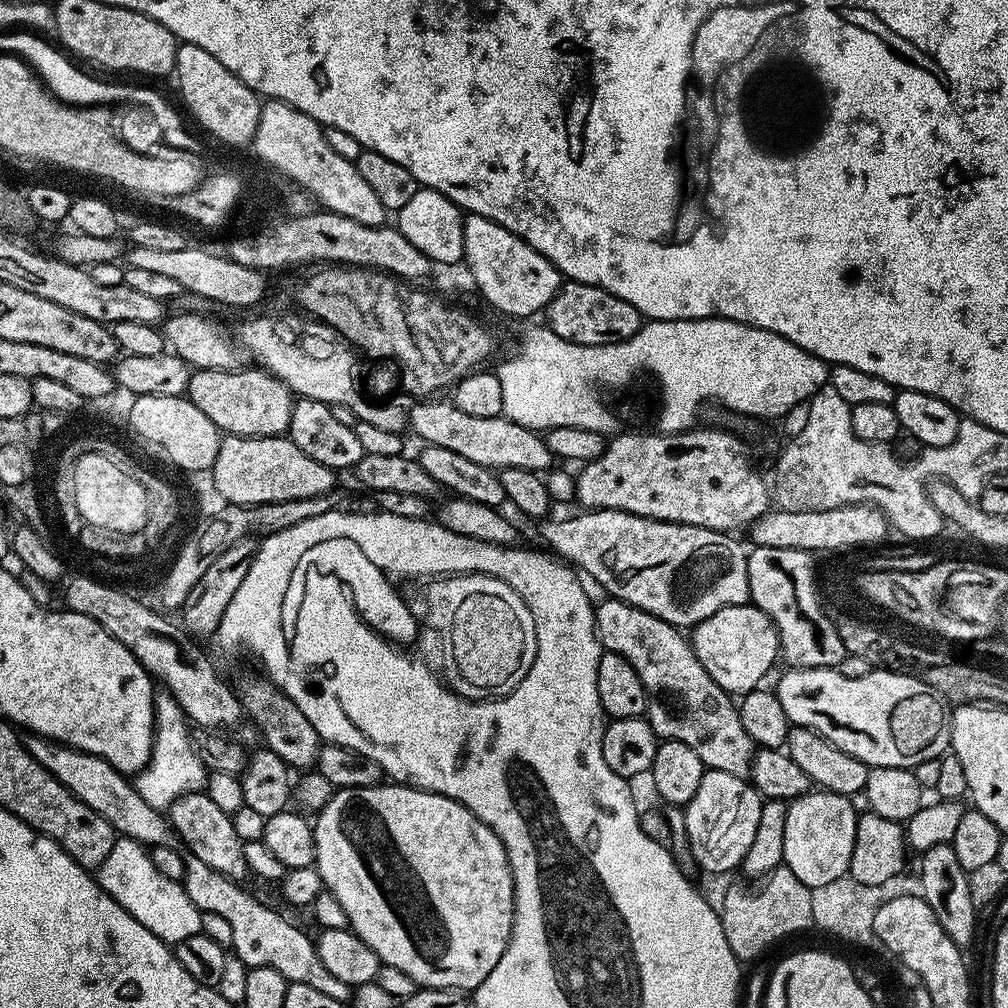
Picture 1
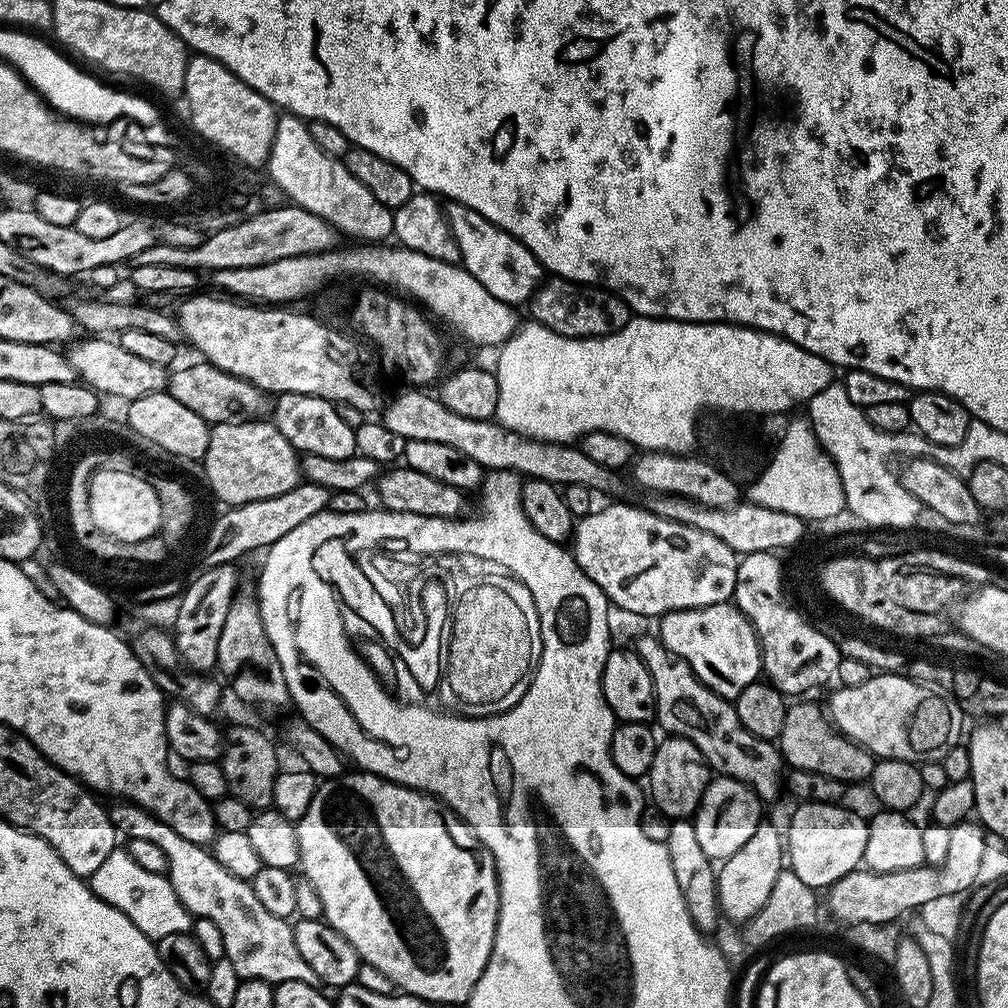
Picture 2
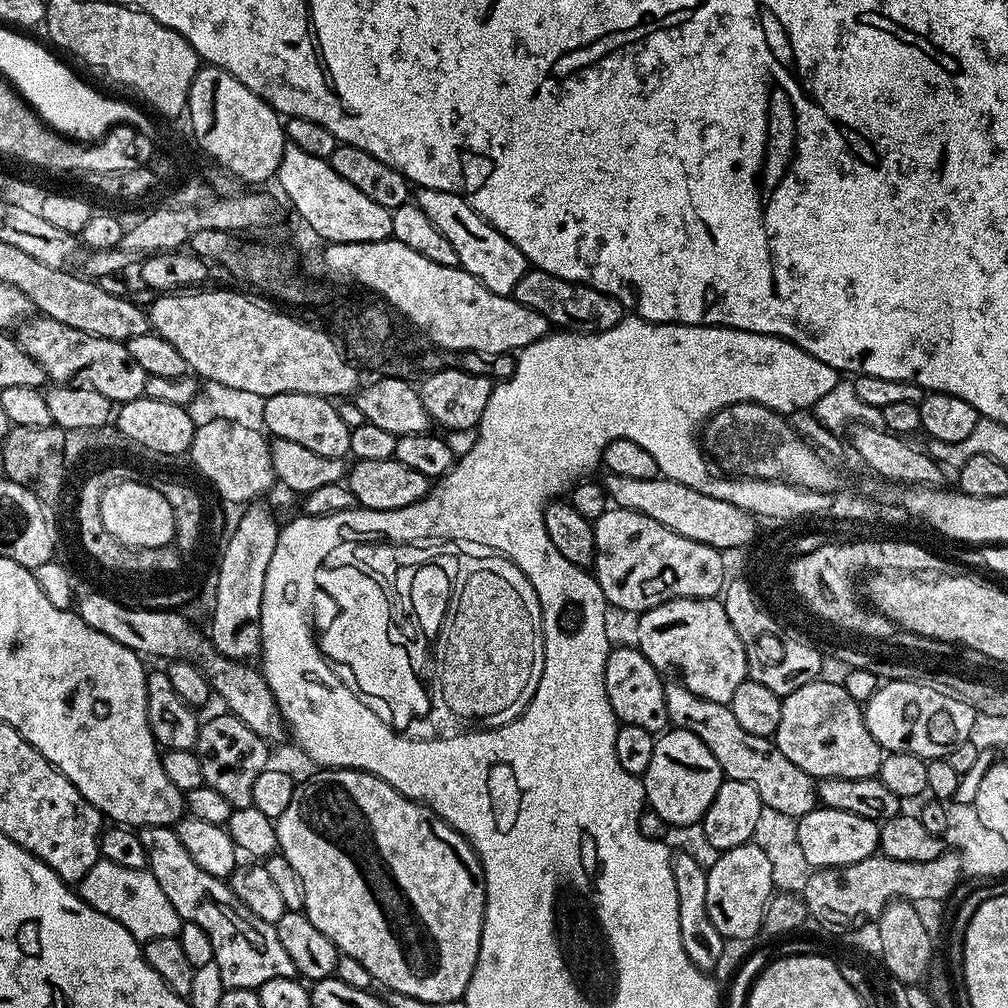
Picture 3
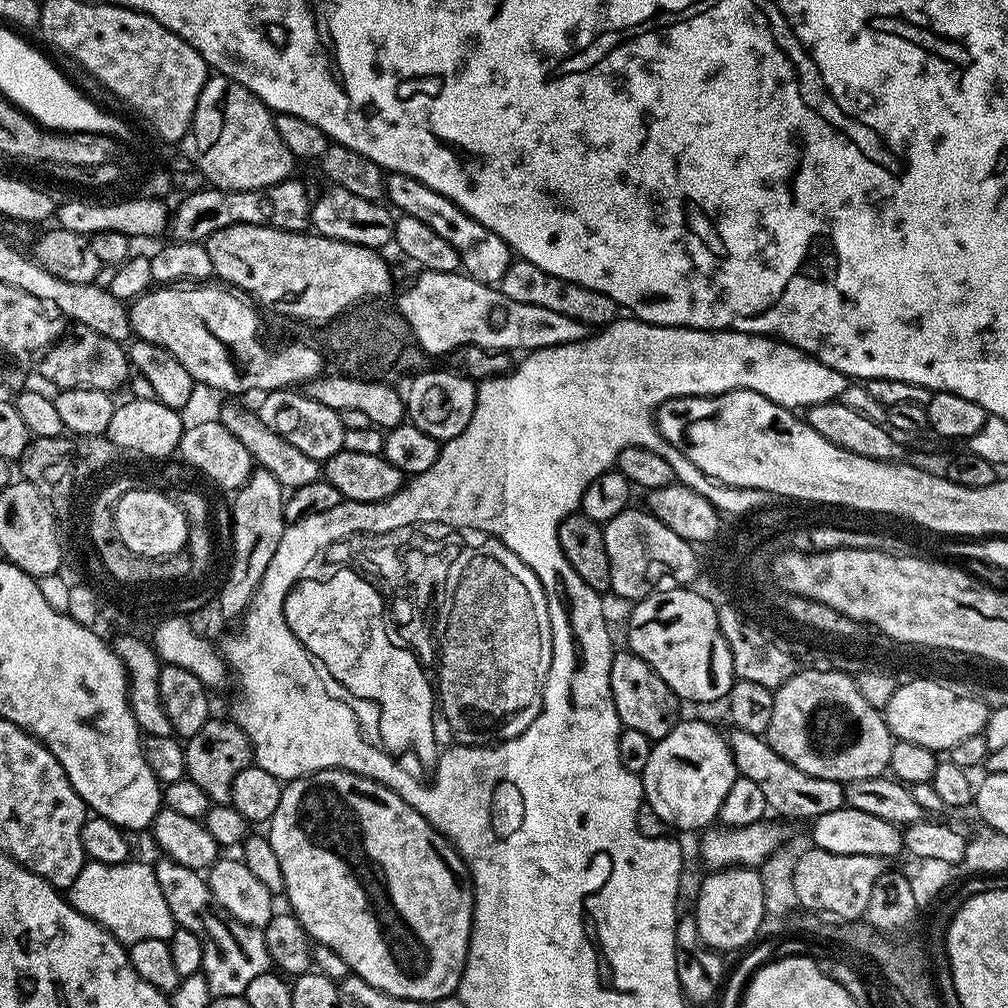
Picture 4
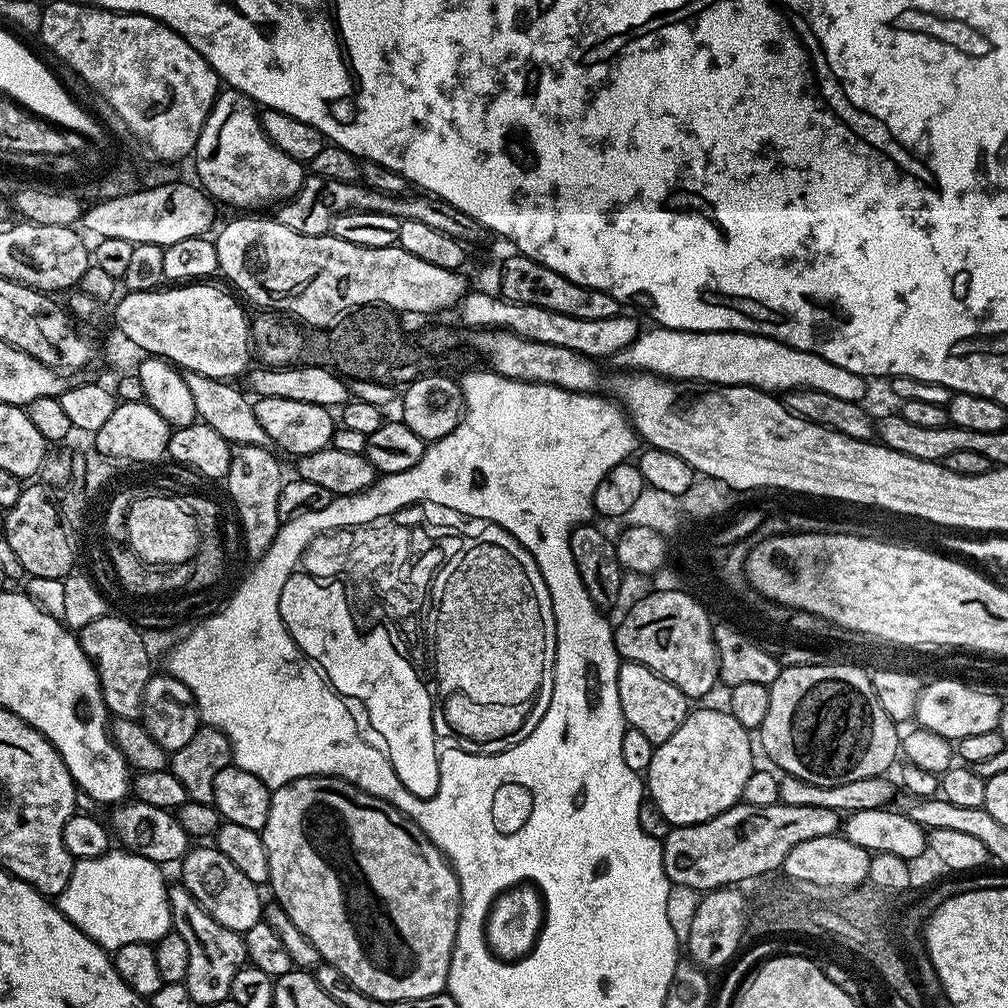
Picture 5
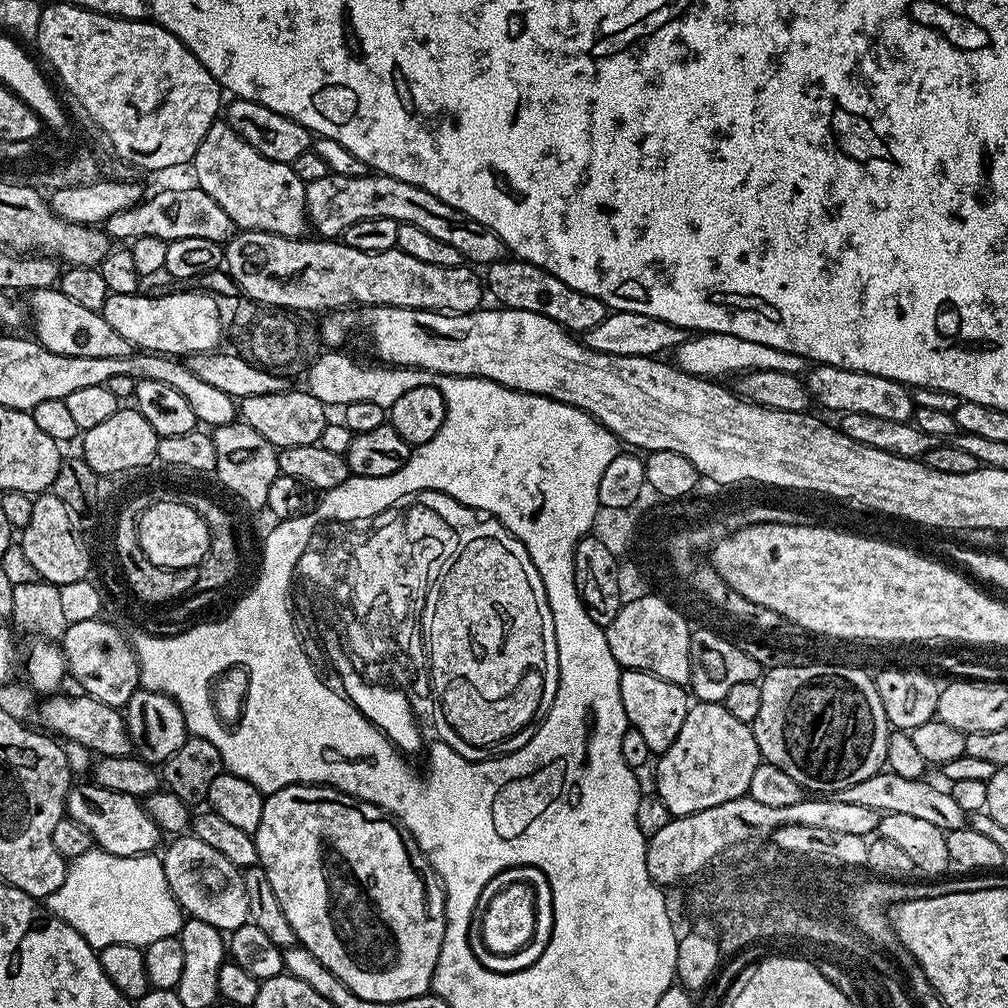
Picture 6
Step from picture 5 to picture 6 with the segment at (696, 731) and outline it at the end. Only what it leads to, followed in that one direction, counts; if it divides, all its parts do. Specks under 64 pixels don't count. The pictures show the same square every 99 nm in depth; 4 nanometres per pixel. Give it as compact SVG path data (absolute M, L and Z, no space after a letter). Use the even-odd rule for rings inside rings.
M699 702L689 707L686 722L682 722L682 730L678 730L678 738L674 738L674 742L666 751L659 753L657 760L660 761L656 764L654 792L673 817L710 810L710 806L722 806L722 802L730 802L745 795L750 786L750 778L754 778L754 770L762 763L758 742L749 725L738 722L738 718L734 718L734 714L730 714L730 710L726 710L723 703Z

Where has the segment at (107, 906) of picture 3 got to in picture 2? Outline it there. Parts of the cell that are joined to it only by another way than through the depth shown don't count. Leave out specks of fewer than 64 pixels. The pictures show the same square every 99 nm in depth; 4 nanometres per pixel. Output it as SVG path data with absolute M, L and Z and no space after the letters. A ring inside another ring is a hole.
M118 846L110 858L106 858L106 862L94 870L90 877L90 887L97 898L122 910L122 914L126 914L126 918L130 918L130 922L134 922L134 926L138 926L138 930L142 930L142 934L154 942L166 938L166 934L192 931L194 917L186 910L186 906L182 906L178 894L174 894L174 886L167 875L159 876L150 874L150 870L142 870L142 866L138 866L138 862L134 862L134 858L130 858L123 847Z

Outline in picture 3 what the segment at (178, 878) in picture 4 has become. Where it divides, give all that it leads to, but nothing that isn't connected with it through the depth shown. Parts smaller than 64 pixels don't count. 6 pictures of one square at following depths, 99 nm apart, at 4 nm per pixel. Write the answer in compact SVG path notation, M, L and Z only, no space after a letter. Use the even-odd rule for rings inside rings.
M175 827L142 828L139 833L140 841L148 849L147 871L151 872L158 886L162 886L162 894L170 898L170 906L178 910L181 921L194 922L194 926L202 926L202 930L210 934L210 946L214 946L212 961L222 974L225 988L259 990L262 982L270 982L270 978L293 978L297 975L294 962L290 962L290 954L286 954L282 942L278 942L276 926L262 922L258 914L237 900L231 883L206 874L206 870L186 854L186 846L178 842Z

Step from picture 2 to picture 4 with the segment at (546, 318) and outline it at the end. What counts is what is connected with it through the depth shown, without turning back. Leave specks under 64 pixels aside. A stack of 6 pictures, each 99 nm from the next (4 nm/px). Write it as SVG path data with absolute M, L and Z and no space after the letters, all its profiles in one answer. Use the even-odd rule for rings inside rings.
M513 259L498 287L502 294L506 294L506 298L514 298L514 302L526 302L526 306L543 306L545 310L554 310L555 313L564 314L567 318L576 319L596 330L603 329L618 319L618 305L614 298L558 278L554 274L546 274L546 270L534 266L534 262Z

